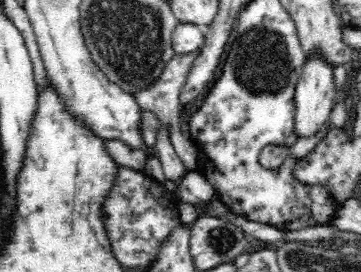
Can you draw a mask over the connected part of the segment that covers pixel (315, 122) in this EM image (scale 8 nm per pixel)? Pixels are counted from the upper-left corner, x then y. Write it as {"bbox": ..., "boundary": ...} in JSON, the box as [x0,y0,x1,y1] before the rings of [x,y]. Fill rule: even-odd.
{"bbox":[294,55,334,138],"boundary":[[[320,55],[305,59],[295,88],[294,124],[298,138],[316,135],[334,109],[334,67]]]}

